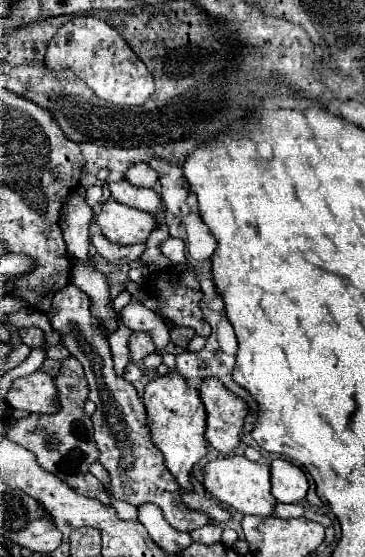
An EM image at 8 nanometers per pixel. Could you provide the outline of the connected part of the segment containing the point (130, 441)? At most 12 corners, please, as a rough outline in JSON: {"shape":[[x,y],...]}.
{"shape":[[75,285],[47,315],[81,361],[109,497],[155,503],[179,531],[209,523],[189,511],[145,407],[117,379],[107,335]]}

